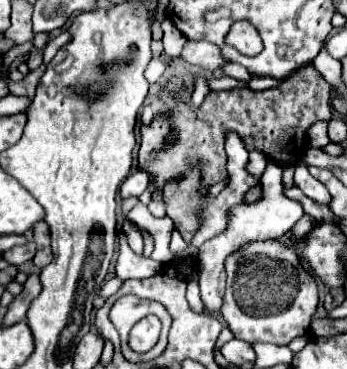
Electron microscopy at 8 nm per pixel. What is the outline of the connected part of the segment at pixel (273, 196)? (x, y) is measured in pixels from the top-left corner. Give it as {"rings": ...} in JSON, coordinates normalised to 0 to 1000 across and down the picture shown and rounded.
{"rings":[[[775,442],[758,469],[758,518],[752,539],[735,550],[700,550],[666,572],[666,604],[654,610],[654,626],[643,637],[625,637],[620,648],[602,648],[573,675],[573,778],[579,778],[579,810],[591,821],[597,843],[637,843],[637,810],[648,789],[648,702],[706,669],[729,653],[769,653],[769,648],[804,648],[810,637],[833,631],[839,615],[873,588],[873,561],[862,545],[844,545],[816,528],[810,501],[810,453],[798,442]]]}

